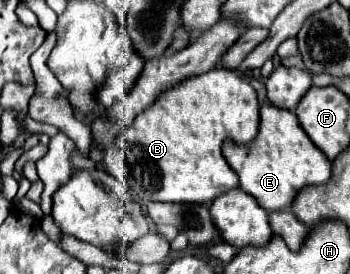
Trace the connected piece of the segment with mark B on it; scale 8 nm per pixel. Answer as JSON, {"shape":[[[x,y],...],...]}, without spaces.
{"shape":[[[212,69],[200,77],[190,77],[162,93],[118,137],[130,167],[126,185],[142,203],[210,205],[222,193],[238,187],[238,175],[222,155],[224,141],[246,145],[258,135],[258,125],[256,91],[234,71]]]}

